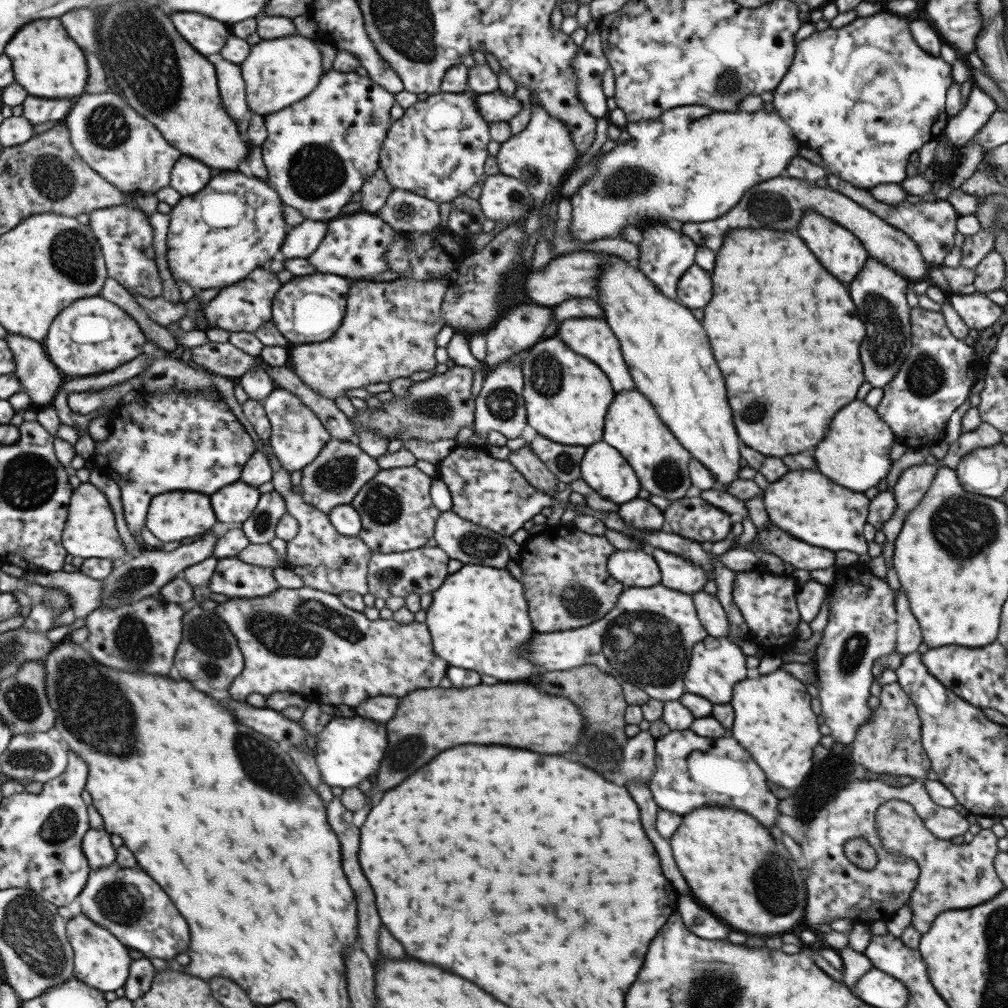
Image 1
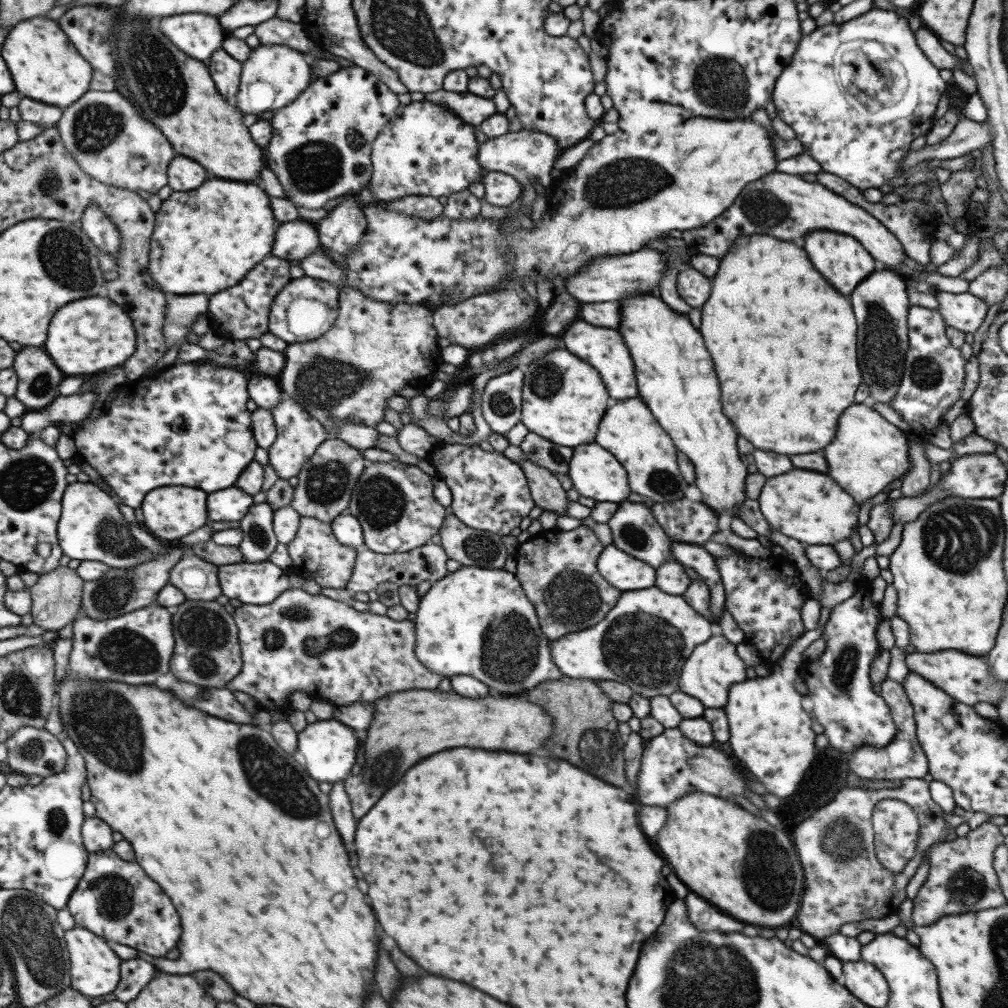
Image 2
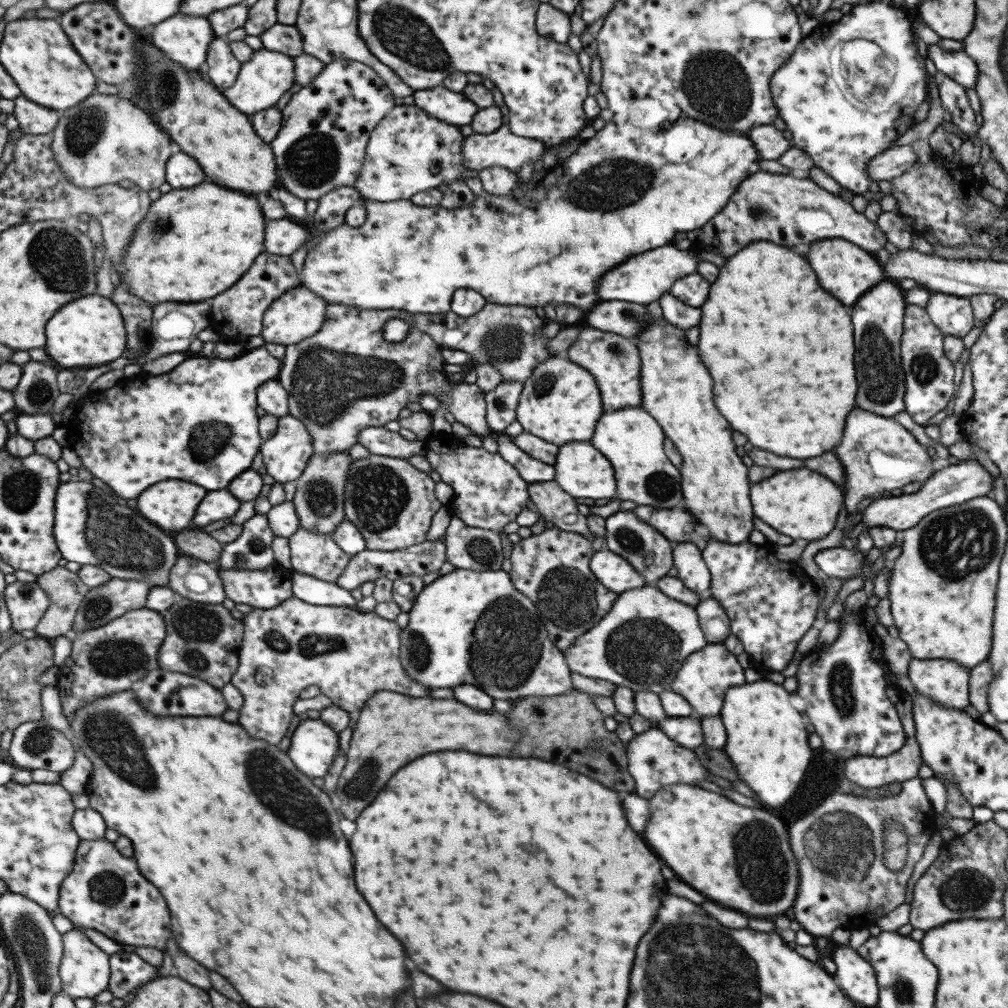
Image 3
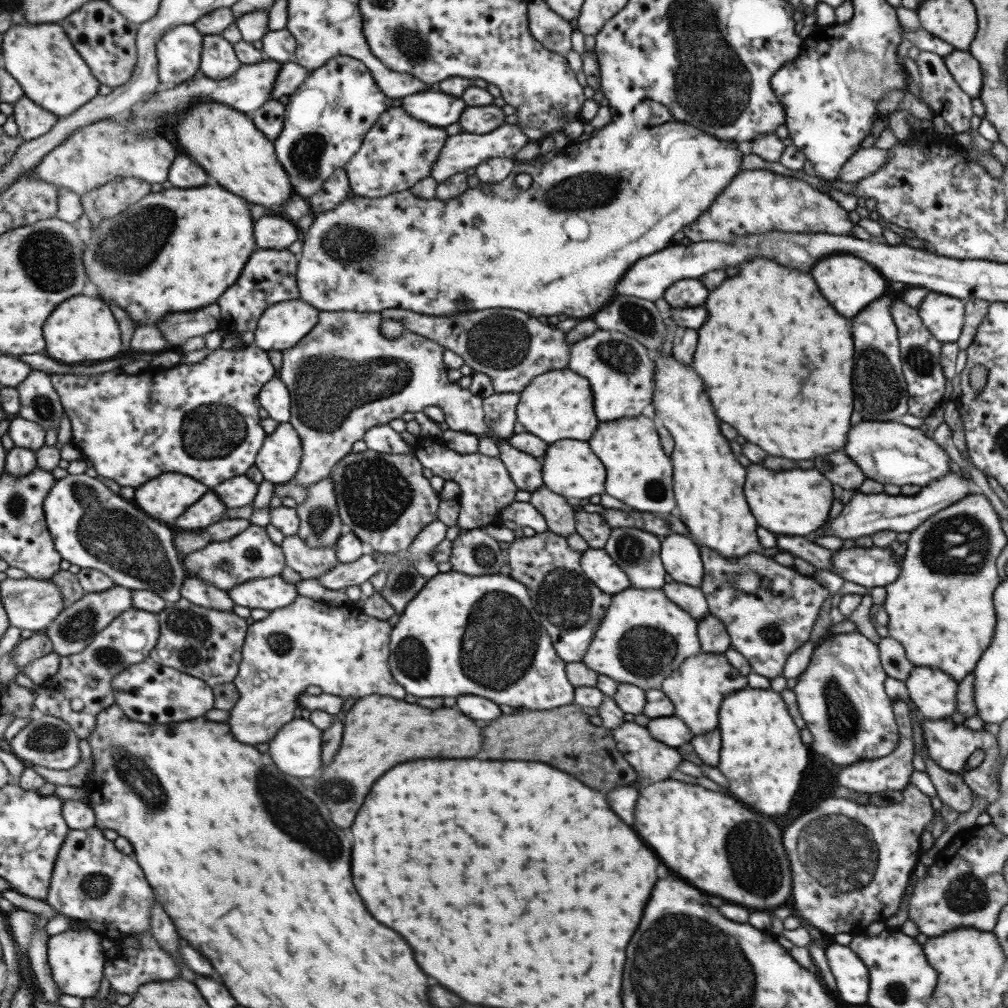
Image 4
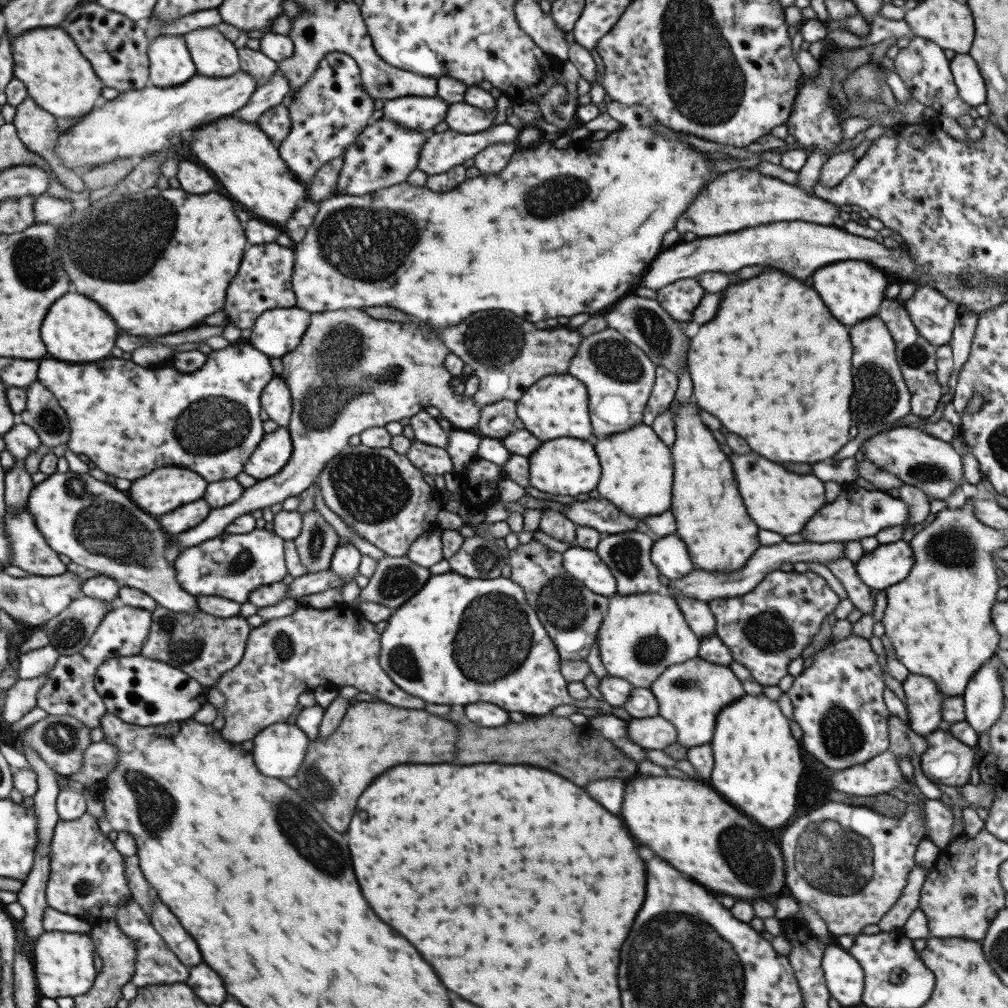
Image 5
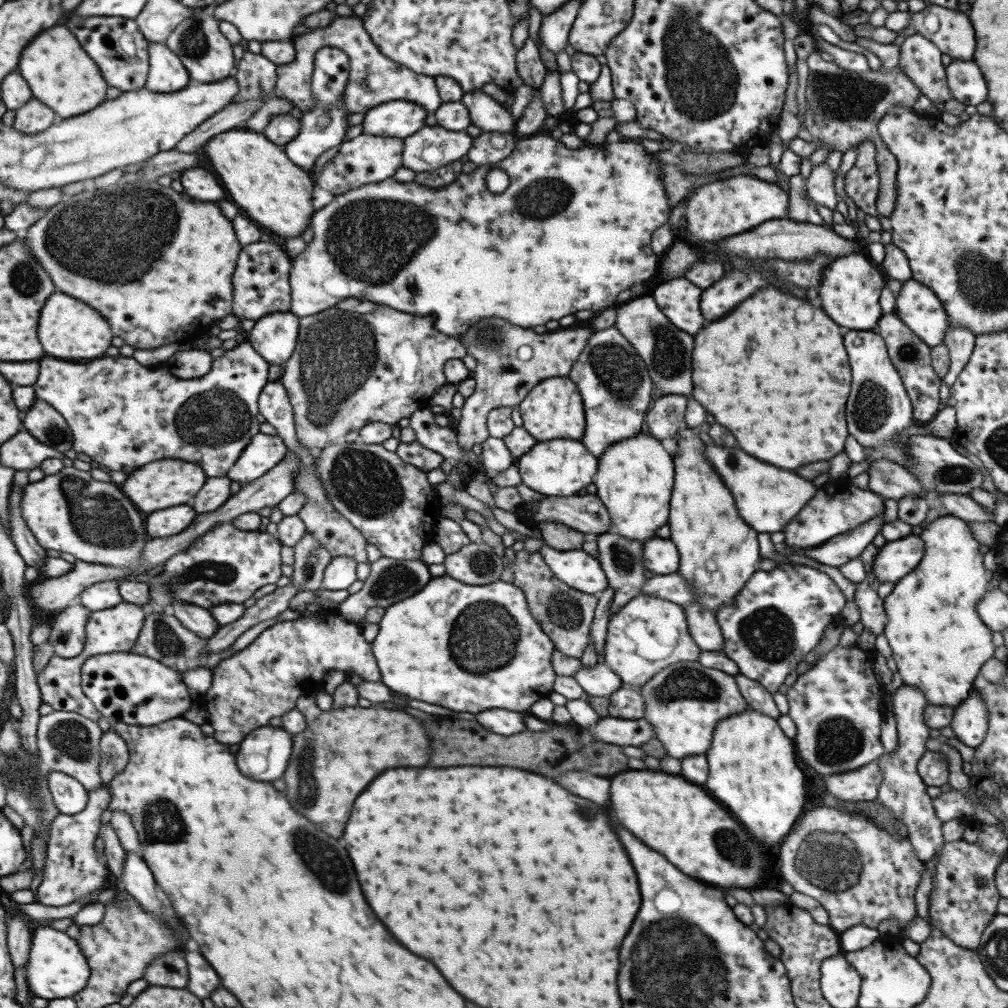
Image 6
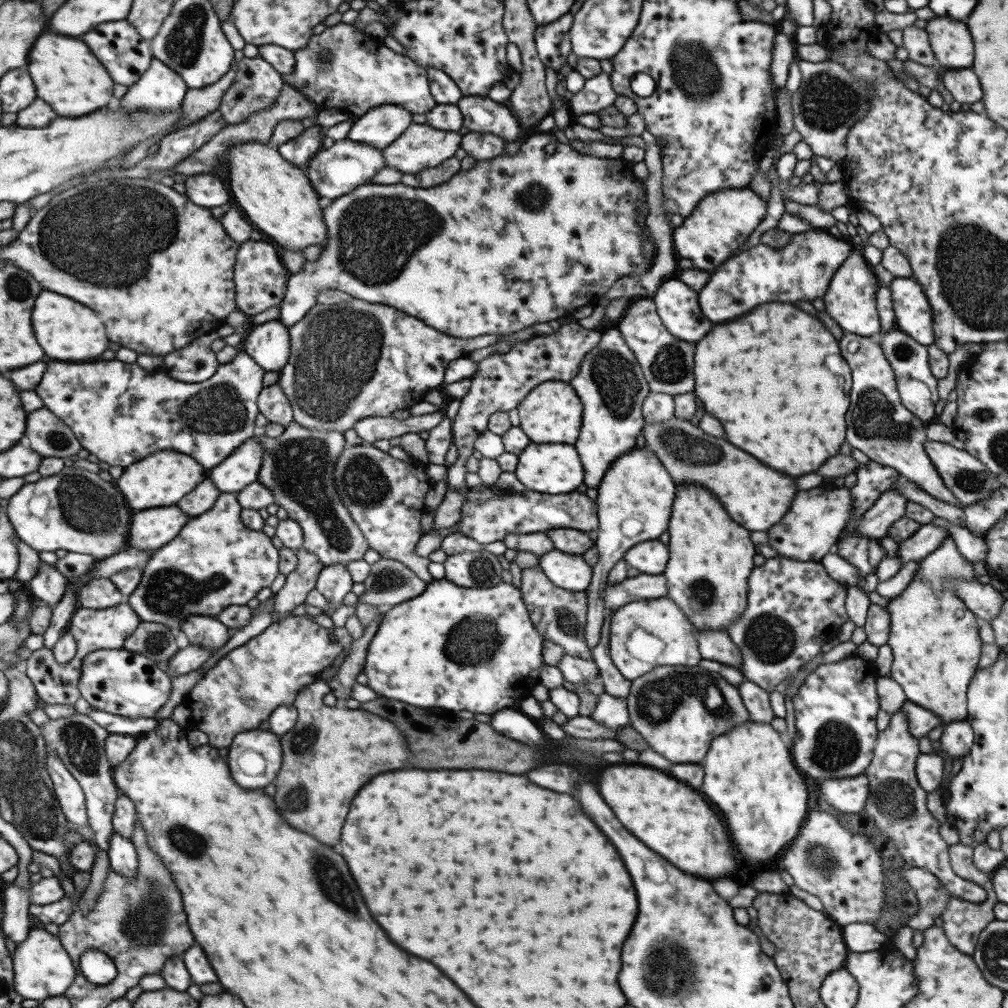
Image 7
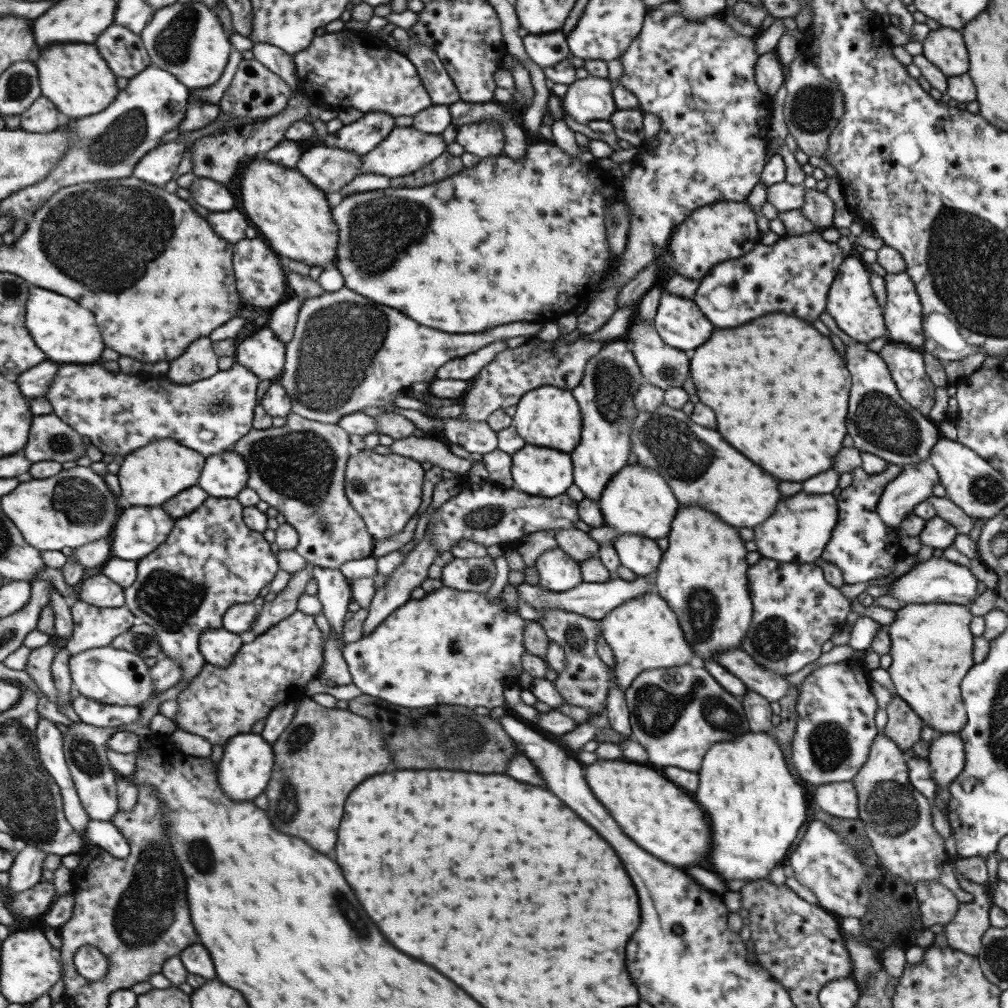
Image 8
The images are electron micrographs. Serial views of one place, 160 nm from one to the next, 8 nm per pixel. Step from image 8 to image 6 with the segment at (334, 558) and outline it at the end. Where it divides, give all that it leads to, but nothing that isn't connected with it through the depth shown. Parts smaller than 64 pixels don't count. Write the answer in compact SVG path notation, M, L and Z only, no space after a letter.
M300 466L294 476L294 490L292 493L301 493L306 496L306 501L298 511L298 516L303 521L306 532L310 532L323 545L323 548L330 552L332 558L338 556L348 556L355 559L355 562L366 560L365 545L366 540L362 534L345 518L343 518L326 499L325 491L322 489L321 481L315 478L314 469L305 469Z

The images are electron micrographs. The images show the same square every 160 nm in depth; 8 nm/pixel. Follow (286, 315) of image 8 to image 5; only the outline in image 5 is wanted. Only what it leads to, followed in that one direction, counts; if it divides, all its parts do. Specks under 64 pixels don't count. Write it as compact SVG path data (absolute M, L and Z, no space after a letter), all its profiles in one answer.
M670 129L665 136L660 136L651 131L649 132L649 138L647 138L647 144L643 144L643 146L639 144L639 136L637 136L637 138L631 138L631 132L625 132L625 130L611 131L605 138L603 138L603 140L597 140L597 142L592 142L588 138L575 140L571 142L565 150L555 149L551 142L544 142L543 144L539 144L539 146L536 146L535 144L535 146L529 149L521 150L519 148L515 150L515 153L510 156L509 162L505 167L503 167L503 171L497 173L497 175L479 175L474 179L466 179L463 183L459 184L458 188L456 187L453 190L443 193L433 192L425 187L412 186L404 181L403 183L388 188L364 194L363 196L341 194L331 196L327 198L327 200L319 202L319 212L315 214L311 226L306 228L304 238L301 242L293 246L294 263L290 283L292 290L294 291L294 297L296 298L294 306L302 308L311 314L323 311L339 311L346 308L363 308L363 306L389 306L389 304L391 304L391 308L397 308L397 310L405 312L405 314L411 314L411 316L414 316L416 319L427 322L431 328L441 328L443 324L445 324L445 326L451 326L451 324L455 325L457 322L467 318L469 314L477 312L477 310L491 310L491 308L495 308L495 310L509 310L509 312L512 312L515 316L521 317L523 320L530 323L539 322L539 320L547 320L547 318L559 318L559 316L567 316L567 318L569 318L569 316L583 314L583 312L585 312L585 314L595 314L595 312L599 312L599 310L605 310L609 304L613 304L617 298L621 298L621 296L623 296L623 294L625 294L625 292L627 292L627 290L637 282L637 279L641 276L641 272L643 272L643 268L645 268L645 266L647 266L647 264L657 256L659 246L661 246L663 232L667 232L667 230L671 230L671 228L675 226L673 222L675 222L675 220L679 218L679 214L687 208L687 204L695 200L697 192L701 192L703 187L705 187L705 184L711 183L711 180L717 176L717 174L709 170L707 156L695 152L691 146L683 144L681 140L677 140L682 134L685 135L681 131L673 131Z

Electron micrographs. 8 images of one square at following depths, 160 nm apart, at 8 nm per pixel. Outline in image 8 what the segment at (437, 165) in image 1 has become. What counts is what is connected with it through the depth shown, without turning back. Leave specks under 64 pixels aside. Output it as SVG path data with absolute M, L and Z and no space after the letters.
M315 146L301 154L296 172L299 172L315 188L329 192L339 192L359 175L361 156L327 146Z

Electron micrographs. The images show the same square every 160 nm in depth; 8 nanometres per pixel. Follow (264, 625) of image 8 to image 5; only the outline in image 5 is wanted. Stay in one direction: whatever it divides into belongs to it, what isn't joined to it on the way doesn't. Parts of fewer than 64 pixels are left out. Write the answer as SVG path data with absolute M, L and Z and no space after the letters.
M314 508L300 515L300 533L292 540L306 573L329 568L338 535Z

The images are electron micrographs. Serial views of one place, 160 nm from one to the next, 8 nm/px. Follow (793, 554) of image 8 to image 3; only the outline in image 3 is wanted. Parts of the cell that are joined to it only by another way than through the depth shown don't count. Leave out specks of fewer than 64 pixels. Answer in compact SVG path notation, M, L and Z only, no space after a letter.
M975 459L960 460L955 464L939 464L937 470L922 482L917 492L902 493L898 496L877 495L869 499L865 510L860 514L860 522L865 524L866 530L872 526L884 526L893 530L907 530L915 526L927 512L933 512L948 506L972 502L989 494L992 490L991 483L994 481L992 471L987 470Z

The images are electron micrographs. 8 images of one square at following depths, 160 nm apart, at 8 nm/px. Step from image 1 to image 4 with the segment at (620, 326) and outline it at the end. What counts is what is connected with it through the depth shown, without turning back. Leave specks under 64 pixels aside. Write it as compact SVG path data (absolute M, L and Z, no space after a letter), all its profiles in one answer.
M661 351L652 354L655 368L653 369L653 393L650 403L653 406L655 421L667 429L674 442L674 447L669 458L672 464L672 488L675 494L675 506L679 508L681 520L689 528L689 534L699 540L701 546L707 546L717 551L725 559L737 558L743 554L763 552L755 536L755 520L745 504L743 498L743 480L745 480L745 468L735 460L735 456L729 450L727 440L719 434L719 422L713 414L711 402L705 394L703 380L695 374L694 368L676 361L673 356L668 358L661 356Z

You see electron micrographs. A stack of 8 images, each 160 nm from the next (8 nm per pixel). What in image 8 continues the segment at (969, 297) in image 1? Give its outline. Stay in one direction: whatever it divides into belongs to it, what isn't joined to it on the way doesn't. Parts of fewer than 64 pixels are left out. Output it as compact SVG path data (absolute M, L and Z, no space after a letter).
M905 272L886 273L883 278L886 295L882 317L889 331L888 339L921 349L924 318L913 281Z

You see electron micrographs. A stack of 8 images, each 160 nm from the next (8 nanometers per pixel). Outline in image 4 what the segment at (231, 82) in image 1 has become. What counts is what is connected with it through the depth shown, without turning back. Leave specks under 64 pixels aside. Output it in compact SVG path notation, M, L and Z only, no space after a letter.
M202 35L202 51L199 70L211 80L223 80L231 76L240 65L232 44L221 35Z

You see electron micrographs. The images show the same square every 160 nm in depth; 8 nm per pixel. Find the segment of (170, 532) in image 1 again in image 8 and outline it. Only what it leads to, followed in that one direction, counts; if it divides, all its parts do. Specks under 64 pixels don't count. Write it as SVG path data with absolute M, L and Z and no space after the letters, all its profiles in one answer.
M153 440L145 448L126 454L116 473L121 496L130 507L159 506L181 490L193 486L205 458L198 452L179 446L174 440Z

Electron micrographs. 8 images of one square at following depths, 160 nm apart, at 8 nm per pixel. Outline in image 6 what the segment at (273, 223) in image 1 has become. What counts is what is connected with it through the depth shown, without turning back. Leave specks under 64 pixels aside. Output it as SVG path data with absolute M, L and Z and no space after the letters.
M137 181L135 188L127 188L123 192L117 192L113 196L109 196L109 192L95 192L89 198L89 192L84 190L76 195L67 195L57 202L55 206L46 209L46 213L32 224L25 232L20 235L25 240L25 246L29 250L29 255L33 254L39 264L45 268L45 272L51 276L55 290L57 292L67 292L69 296L75 296L77 300L89 304L91 308L95 308L107 322L111 328L113 336L119 336L127 346L131 348L155 348L155 346L163 346L169 342L175 342L173 336L179 340L179 336L183 334L193 334L197 330L203 330L211 320L216 323L220 318L227 316L231 312L232 288L231 277L236 265L237 254L241 250L239 242L235 240L235 232L231 222L221 214L221 210L213 204L213 202L197 202L191 200L179 192L173 192L171 188L163 188L158 186L155 181Z

